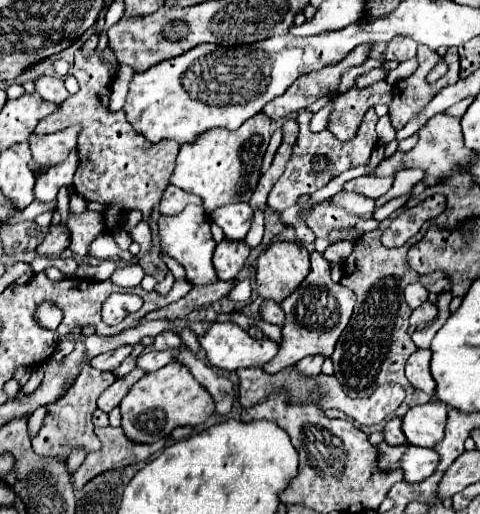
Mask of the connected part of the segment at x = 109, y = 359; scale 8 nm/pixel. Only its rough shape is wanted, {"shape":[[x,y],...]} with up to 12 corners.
{"shape":[[122,345],[90,361],[100,371],[114,371],[132,353]]}

